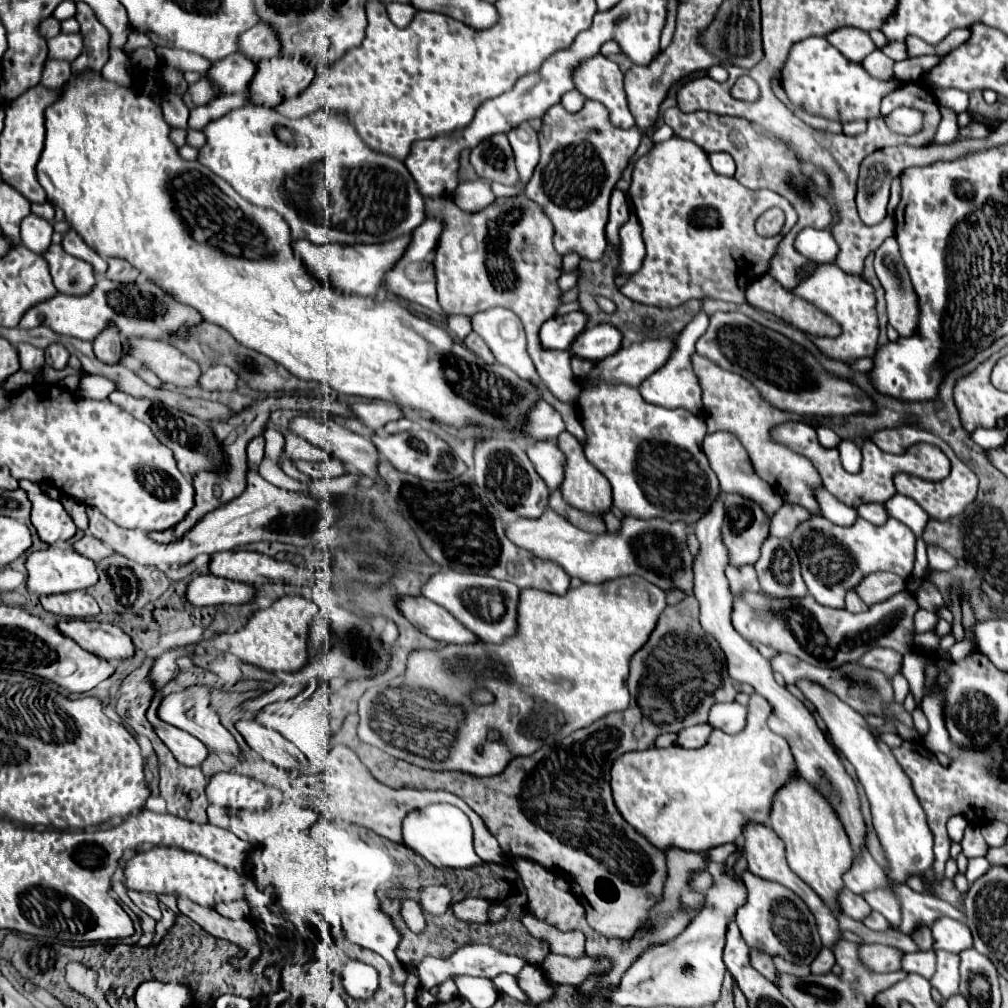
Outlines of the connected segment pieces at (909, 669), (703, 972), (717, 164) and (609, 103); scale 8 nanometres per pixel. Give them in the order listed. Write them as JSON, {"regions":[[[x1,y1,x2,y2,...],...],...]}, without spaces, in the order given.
{"regions":[[[913,651,905,653,905,657,903,657,903,675,909,681,909,691,915,697,915,705,921,707,921,701,925,697,925,689,923,689,925,673,923,673,921,657,917,653,913,653]],[[709,863,707,869,715,877,715,885,705,891,705,909,693,917,681,935,663,945,651,945,641,957,637,957,635,963,625,971,619,987,609,993,611,1003,633,1007,705,1007,715,1005,721,999,721,985,727,971,721,959,725,947,725,931,729,917,733,917,737,907,745,903,747,891,745,885,737,881,733,871,723,863]],[[711,153,709,155,709,161,711,161,711,167,715,173,721,173,721,175,729,175,733,177,735,175,735,163,733,163,733,157,729,153]],[[597,53,589,59,583,59,583,63,579,67,573,69,573,83,575,83,575,89,585,97,585,99,597,99,601,101,607,109,609,109,609,119,615,127,623,127,623,129,629,129,635,125,633,121,633,115,627,107,627,99,625,99,625,91,623,91,623,73,621,69,609,61,605,55]]]}

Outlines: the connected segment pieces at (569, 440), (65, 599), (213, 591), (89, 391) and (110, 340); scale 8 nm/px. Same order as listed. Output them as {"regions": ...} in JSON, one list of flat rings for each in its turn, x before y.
{"regions":[[[563,431,563,433,559,435,559,439,557,439,557,447,559,447,559,449,563,451,563,455,565,455,565,465,563,465,565,479,563,479,563,483,561,483,561,495,563,495,565,503,569,503,571,507,581,509,581,511,585,511,585,513,589,513,589,515,601,515,601,517,603,517,605,513,609,513,611,507,613,507,611,485,609,485,609,481,585,459,583,447,579,445,579,441,577,441,571,433]],[[69,591,69,593,61,593,61,595,43,595,43,597,39,597,39,601,41,601,45,611,61,615,61,617,85,619,85,617,95,617,99,613,97,601,85,591]],[[195,575,187,585,187,599,195,607,207,605,241,605,249,603,251,597,257,593,255,587,247,583,237,583,229,579,221,579,217,575]],[[87,375,81,379,81,387,77,395,83,399,107,399,107,395,115,389,115,383,101,375]],[[115,327,105,329,95,341,93,341,93,351,95,357,103,363,115,365,121,361,121,337]]]}

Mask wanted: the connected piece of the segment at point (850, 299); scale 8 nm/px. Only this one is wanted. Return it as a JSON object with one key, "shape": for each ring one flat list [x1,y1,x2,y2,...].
{"shape":[[821,265,811,277,803,279,793,289,793,295,809,301,819,311,831,315,841,325,839,337,807,335,823,353,827,353,827,357,847,363,847,361,875,355,877,337,879,337,879,325,877,325,877,313,875,313,875,295,873,295,873,287,863,277,843,273,839,267]]}

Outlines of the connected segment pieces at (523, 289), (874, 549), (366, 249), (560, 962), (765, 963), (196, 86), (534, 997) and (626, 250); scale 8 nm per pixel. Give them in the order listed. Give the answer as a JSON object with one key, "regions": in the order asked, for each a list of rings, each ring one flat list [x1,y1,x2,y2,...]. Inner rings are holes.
{"regions":[[[449,195,441,197,425,197,425,215,441,219,443,231,439,235,437,255,435,255,435,271,437,271,437,293,439,305,447,315,475,315,479,311,487,311,491,307,507,307,517,313,525,325,527,333,527,351,533,359,537,373,541,375,547,389,563,403,575,405,577,395,581,395,581,387,577,379,573,379,573,369,569,367,569,353,567,351,549,351,539,345,537,333,541,325,553,317,555,309,559,307,559,295,555,279,561,275,561,255,553,249,553,225,543,209,533,203,531,199,517,195,495,199,491,205,477,213,467,213,459,209],[507,255,513,261,513,273,507,273]],[[811,515,807,521,797,525,789,541,801,561,801,573,809,595,825,607,841,609,845,605,845,591,853,589,875,571,889,571,901,575,903,579,909,579,913,573,915,535,897,519,887,519,883,525,873,525,859,517,853,527,837,527,821,515]],[[411,237,377,243,377,245,341,245,341,243,327,243,327,245,315,245,309,241,293,241,293,253,305,263,305,269,309,275,315,275,317,281,329,283,341,293,353,293,353,295,373,295,385,277,385,271,393,267,401,255,405,253]],[[549,953,541,965,547,971,547,977,559,985,581,985,591,973,605,973,611,967,607,959,589,959,587,955,581,959,569,959,562,955]],[[752,949,750,952,750,962,761,975,765,975,769,981,775,981,775,965,769,959,769,955,761,955,761,951]],[[201,77,201,81,189,85,189,89,187,89,185,95,183,95,183,103,185,103,189,109,193,109,193,107,197,107,197,105,209,103,209,101,215,97,215,93,217,93,217,91,211,89,211,83,209,83,205,77]],[[525,965,523,971,517,975,519,987,523,989,523,993,533,1001,533,1003,541,1003,553,997,553,987,547,983,543,971,535,965]],[[631,213,629,220,619,231,621,239,620,259,621,273,633,274,637,272,646,256,646,248,642,238,642,228,635,213]]]}

